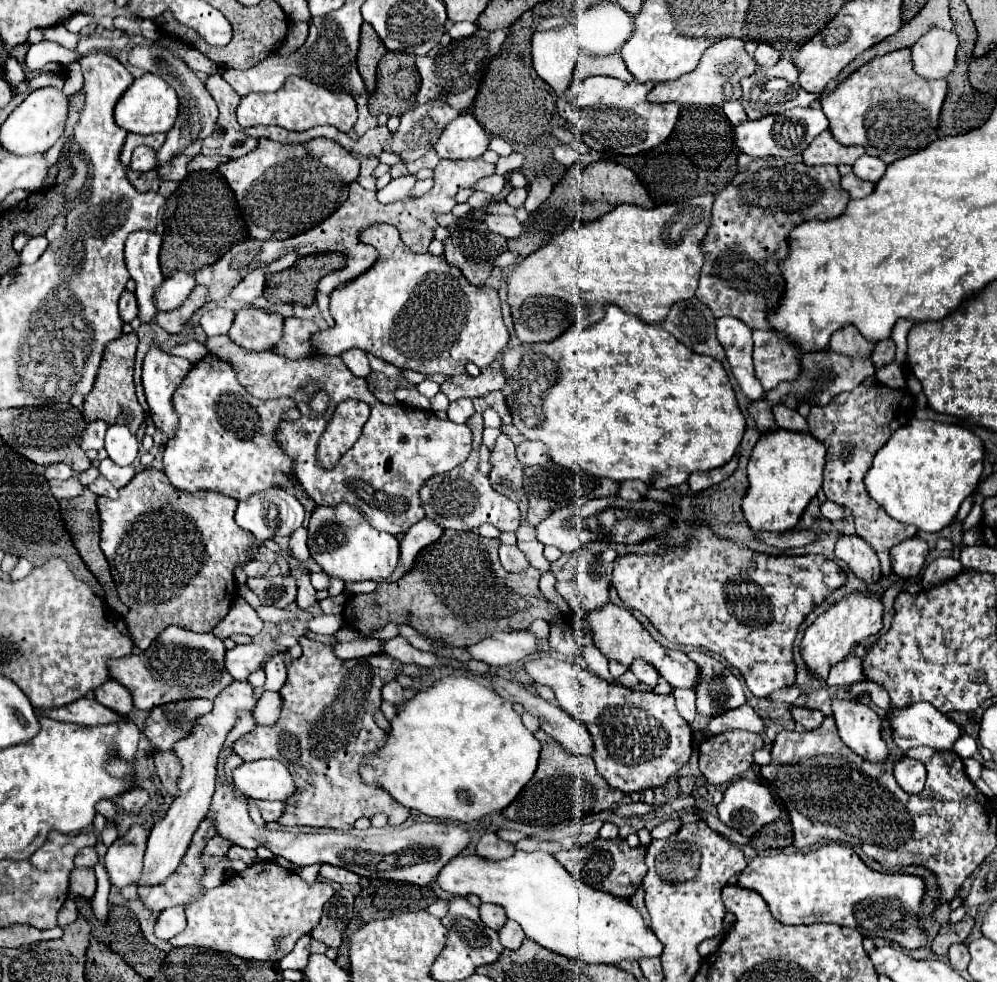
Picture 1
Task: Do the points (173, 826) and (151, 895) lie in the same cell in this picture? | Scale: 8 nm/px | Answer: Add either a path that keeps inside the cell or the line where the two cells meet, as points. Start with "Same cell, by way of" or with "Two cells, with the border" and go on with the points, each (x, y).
Two cells, with the border (139, 883), (155, 885), (156, 883), (164, 882), (173, 874), (181, 863), (183, 856), (187, 853), (193, 839), (193, 834), (197, 831), (201, 822)

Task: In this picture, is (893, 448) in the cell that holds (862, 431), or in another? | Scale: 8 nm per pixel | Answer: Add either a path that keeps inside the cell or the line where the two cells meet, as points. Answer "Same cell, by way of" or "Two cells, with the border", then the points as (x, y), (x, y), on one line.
Two cells, with the border (906, 424), (895, 430), (895, 433), (891, 434), (889, 440), (881, 446), (881, 449), (873, 458), (871, 468)

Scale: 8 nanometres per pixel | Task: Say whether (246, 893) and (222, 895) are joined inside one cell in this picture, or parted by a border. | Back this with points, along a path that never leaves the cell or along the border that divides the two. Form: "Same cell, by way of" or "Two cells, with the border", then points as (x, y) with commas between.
Same cell, by way of (234, 892)

